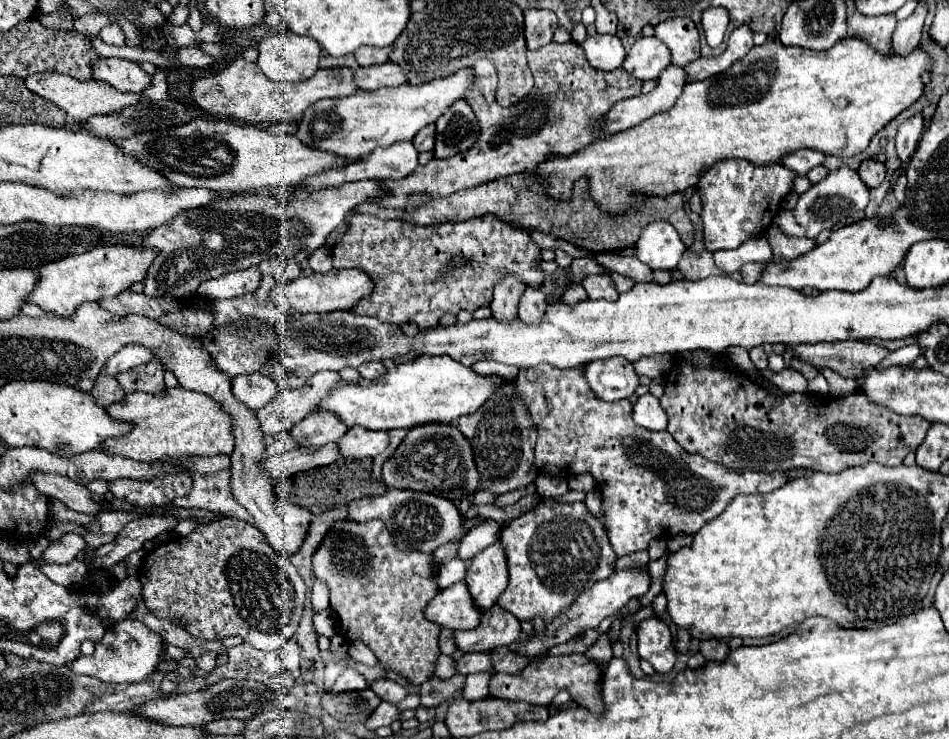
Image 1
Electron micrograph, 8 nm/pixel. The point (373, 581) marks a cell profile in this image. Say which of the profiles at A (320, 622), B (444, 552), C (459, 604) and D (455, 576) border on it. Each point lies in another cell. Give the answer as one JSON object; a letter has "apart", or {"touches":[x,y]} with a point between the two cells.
{"A":{"touches":[334,617]},"B":{"touches":[434,560]},"C":{"touches":[426,607]},"D":{"touches":[437,578]}}

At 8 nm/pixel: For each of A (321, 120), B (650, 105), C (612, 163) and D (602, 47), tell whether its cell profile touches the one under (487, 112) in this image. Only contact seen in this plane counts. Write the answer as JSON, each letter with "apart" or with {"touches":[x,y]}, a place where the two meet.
{"A":{"touches":[473,82]},"B":{"touches":[610,109]},"C":{"touches":[576,151]},"D":{"touches":[593,66]}}

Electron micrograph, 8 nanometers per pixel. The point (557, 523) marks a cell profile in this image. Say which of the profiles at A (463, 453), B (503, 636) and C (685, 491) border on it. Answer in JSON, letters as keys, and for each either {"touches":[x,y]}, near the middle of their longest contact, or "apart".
{"A":"apart","B":{"touches":[508,612]},"C":{"touches":[608,539]}}

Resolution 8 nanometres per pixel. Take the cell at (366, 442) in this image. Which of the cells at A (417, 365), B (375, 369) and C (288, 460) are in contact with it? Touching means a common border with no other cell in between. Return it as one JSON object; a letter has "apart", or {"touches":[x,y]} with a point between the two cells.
{"A":{"touches":[369,428]},"B":"apart","C":{"touches":[339,449]}}

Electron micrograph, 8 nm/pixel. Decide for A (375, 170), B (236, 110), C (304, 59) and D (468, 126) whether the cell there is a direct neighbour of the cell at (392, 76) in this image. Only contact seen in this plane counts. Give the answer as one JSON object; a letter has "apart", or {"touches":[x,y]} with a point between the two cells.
{"A":"apart","B":{"touches":[354,80]},"C":"apart","D":"apart"}

